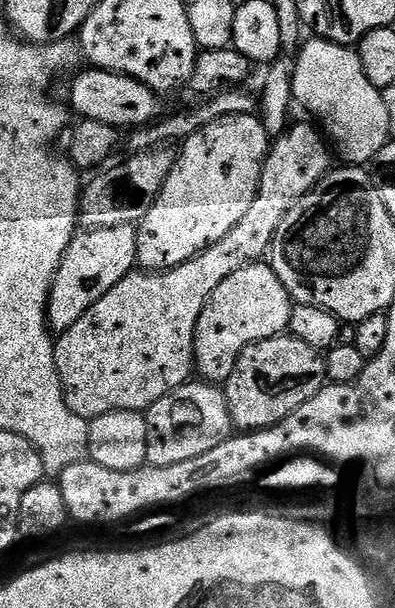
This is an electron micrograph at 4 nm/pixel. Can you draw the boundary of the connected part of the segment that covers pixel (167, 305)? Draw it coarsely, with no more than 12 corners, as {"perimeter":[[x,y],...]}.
{"perimeter":[[315,124],[271,142],[250,211],[205,253],[133,271],[55,338],[66,407],[187,385],[202,307],[333,168]]}

